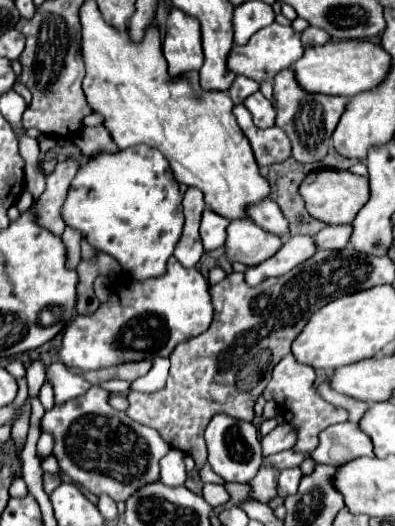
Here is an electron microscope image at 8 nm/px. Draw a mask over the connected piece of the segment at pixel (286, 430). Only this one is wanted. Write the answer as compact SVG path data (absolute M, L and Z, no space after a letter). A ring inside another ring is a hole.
M280 424L262 438L262 452L264 456L270 456L282 450L290 450L296 444L296 438L298 430L292 424Z

